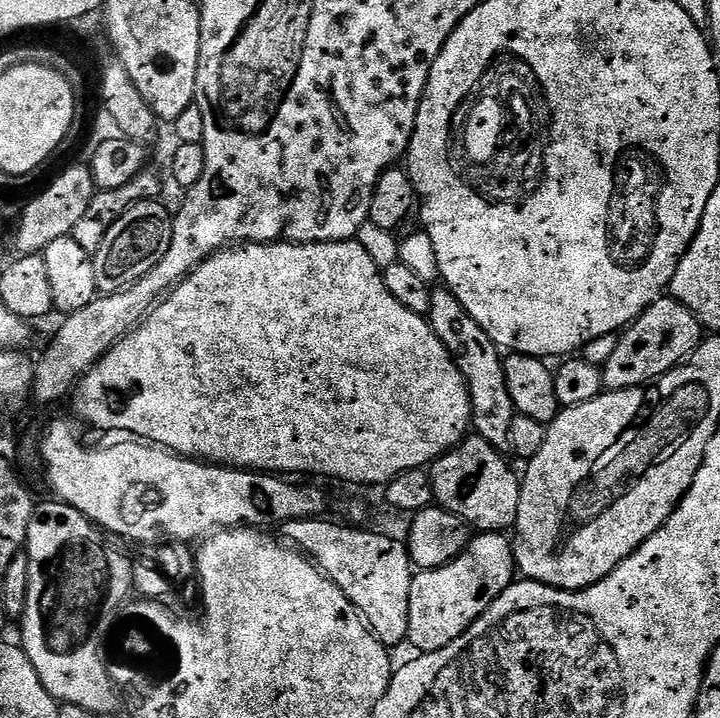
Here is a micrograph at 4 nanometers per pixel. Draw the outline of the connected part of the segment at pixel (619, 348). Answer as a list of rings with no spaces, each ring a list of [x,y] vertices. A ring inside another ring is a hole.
[[[661,298],[623,329],[620,338],[613,346],[608,361],[602,364],[604,386],[608,390],[638,388],[657,376],[665,376],[674,365],[682,362],[698,347],[702,339],[702,325],[700,319],[681,300]]]

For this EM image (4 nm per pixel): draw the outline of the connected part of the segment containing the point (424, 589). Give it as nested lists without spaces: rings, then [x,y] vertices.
[[[480,532],[469,539],[468,545],[450,563],[441,568],[420,570],[413,575],[407,643],[413,644],[417,653],[433,652],[454,642],[454,638],[461,636],[514,583],[518,572],[516,554],[513,541],[506,537],[504,532]]]

